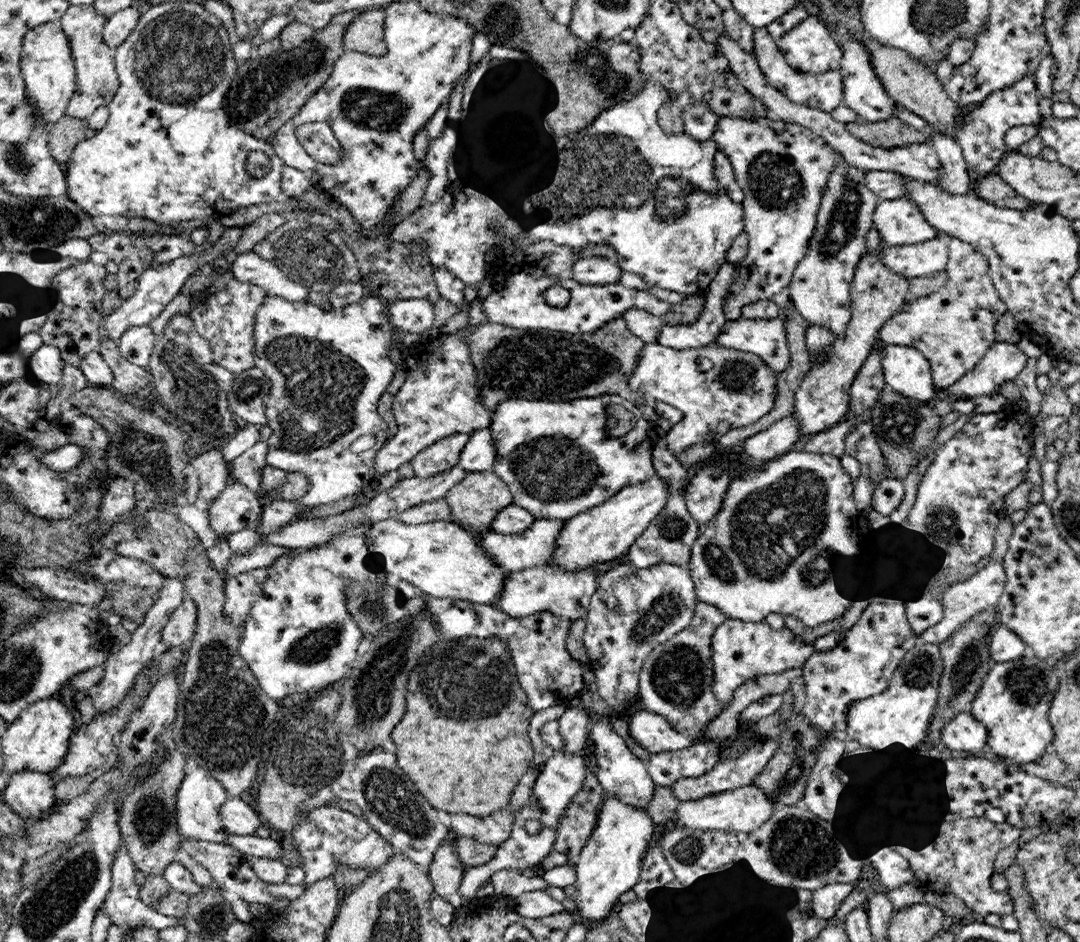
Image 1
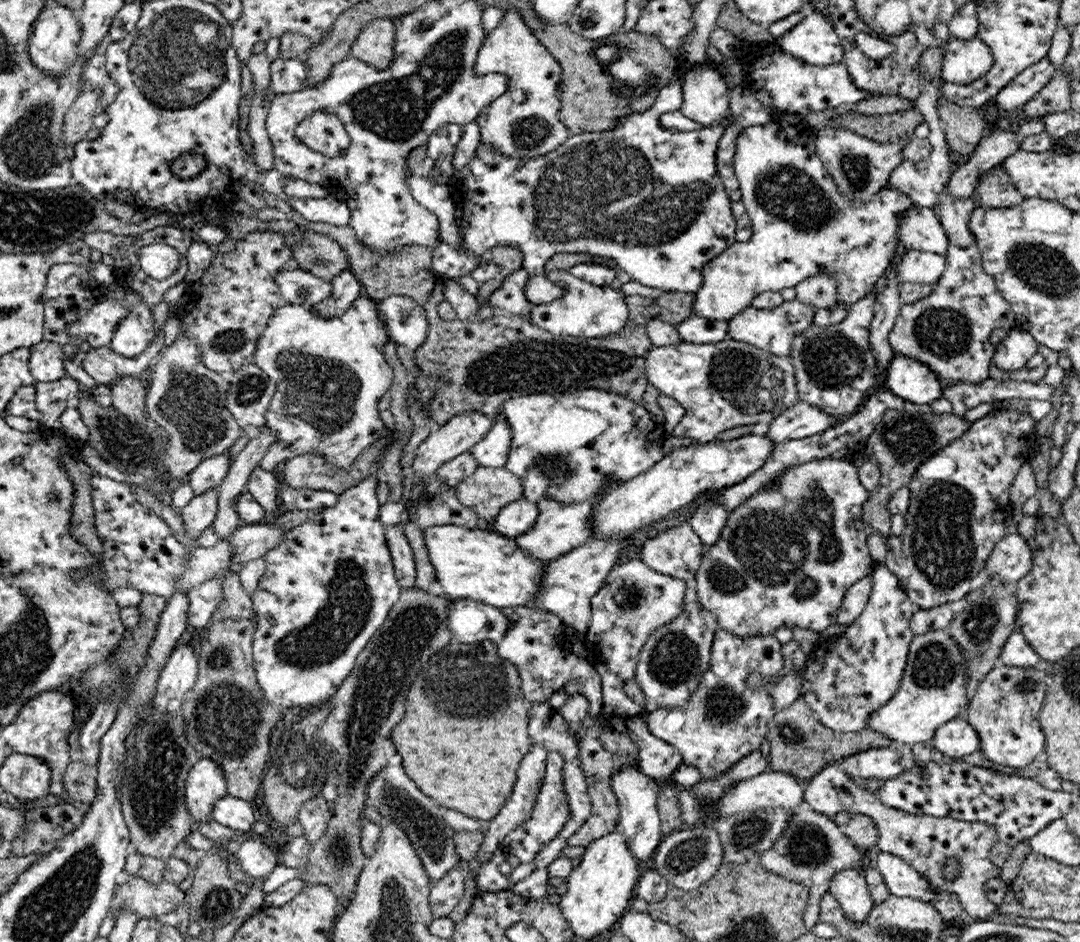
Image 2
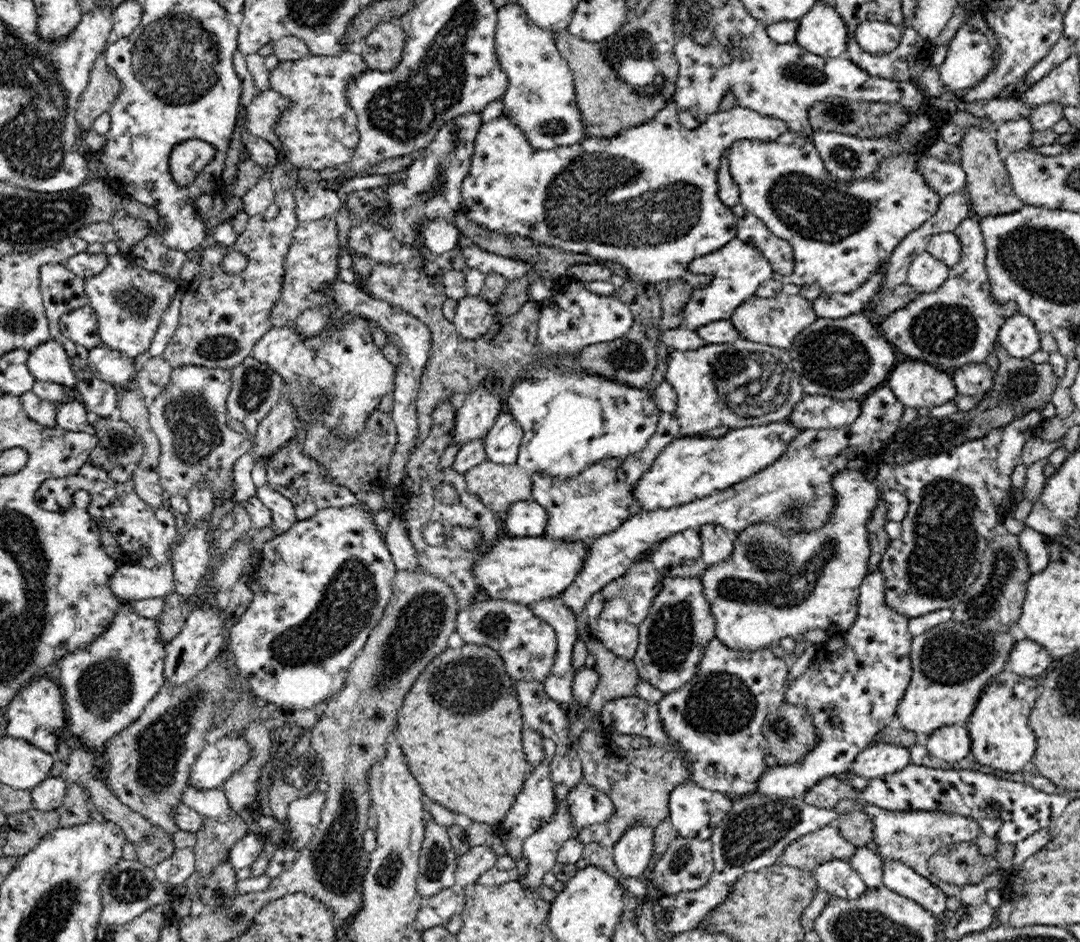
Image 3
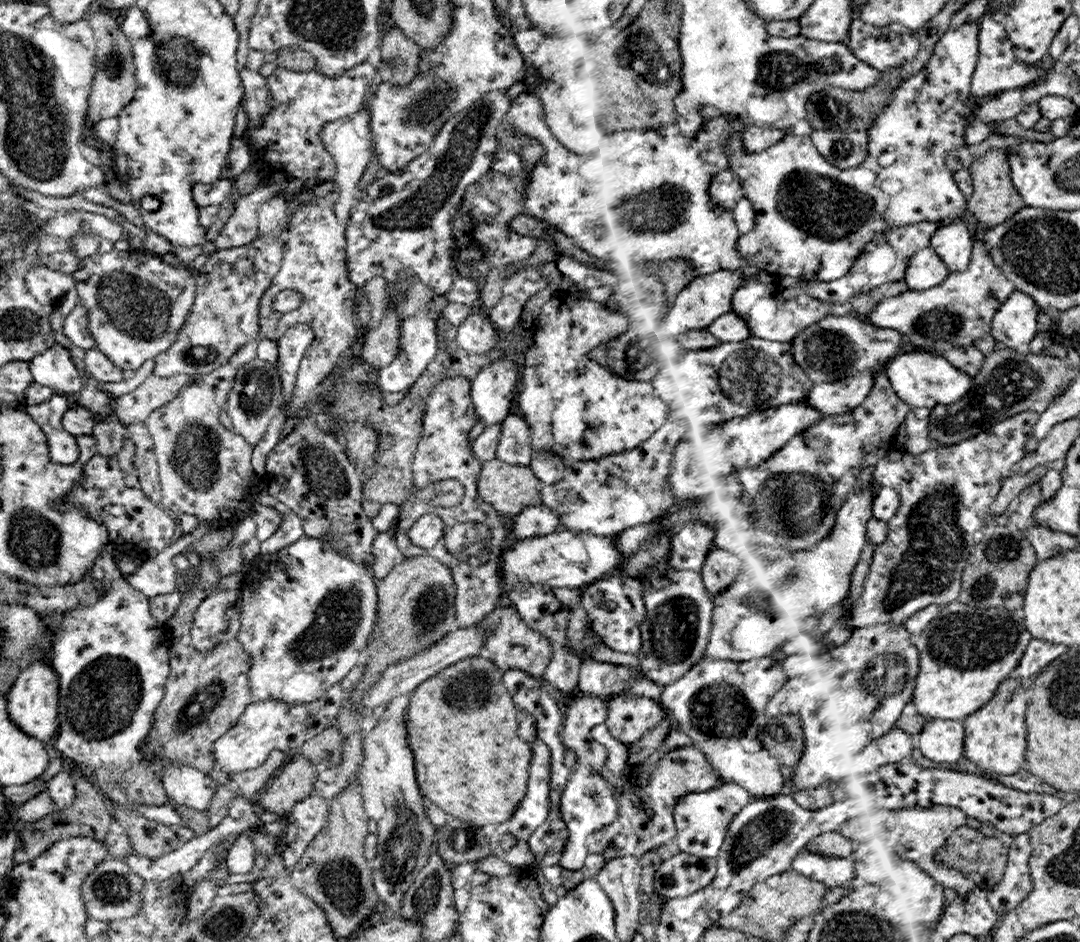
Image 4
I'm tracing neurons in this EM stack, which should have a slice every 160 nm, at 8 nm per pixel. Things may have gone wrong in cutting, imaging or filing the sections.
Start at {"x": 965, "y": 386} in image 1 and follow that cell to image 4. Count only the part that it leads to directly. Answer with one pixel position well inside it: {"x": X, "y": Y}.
{"x": 1015, "y": 325}

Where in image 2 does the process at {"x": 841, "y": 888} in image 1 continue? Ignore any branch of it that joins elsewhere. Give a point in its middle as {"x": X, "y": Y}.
{"x": 902, "y": 931}

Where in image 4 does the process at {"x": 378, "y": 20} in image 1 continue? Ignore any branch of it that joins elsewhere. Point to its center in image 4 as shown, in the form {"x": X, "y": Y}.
{"x": 399, "y": 59}

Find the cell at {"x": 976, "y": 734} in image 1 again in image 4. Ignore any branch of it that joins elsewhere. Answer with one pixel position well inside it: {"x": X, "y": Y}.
{"x": 943, "y": 742}

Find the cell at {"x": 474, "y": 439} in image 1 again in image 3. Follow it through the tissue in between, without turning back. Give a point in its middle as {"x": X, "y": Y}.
{"x": 504, "y": 440}

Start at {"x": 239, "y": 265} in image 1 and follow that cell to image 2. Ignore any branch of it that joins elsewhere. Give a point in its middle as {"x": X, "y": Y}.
{"x": 299, "y": 288}

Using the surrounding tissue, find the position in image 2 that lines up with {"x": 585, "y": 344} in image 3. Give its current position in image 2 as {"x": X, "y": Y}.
{"x": 585, "y": 344}

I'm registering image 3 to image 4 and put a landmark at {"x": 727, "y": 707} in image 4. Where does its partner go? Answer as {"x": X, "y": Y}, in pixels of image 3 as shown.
{"x": 725, "y": 702}

